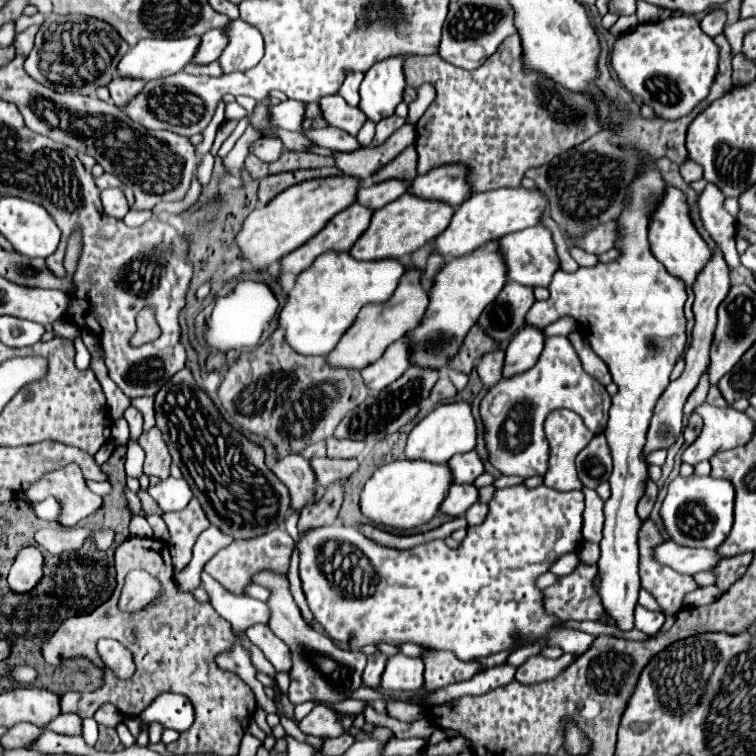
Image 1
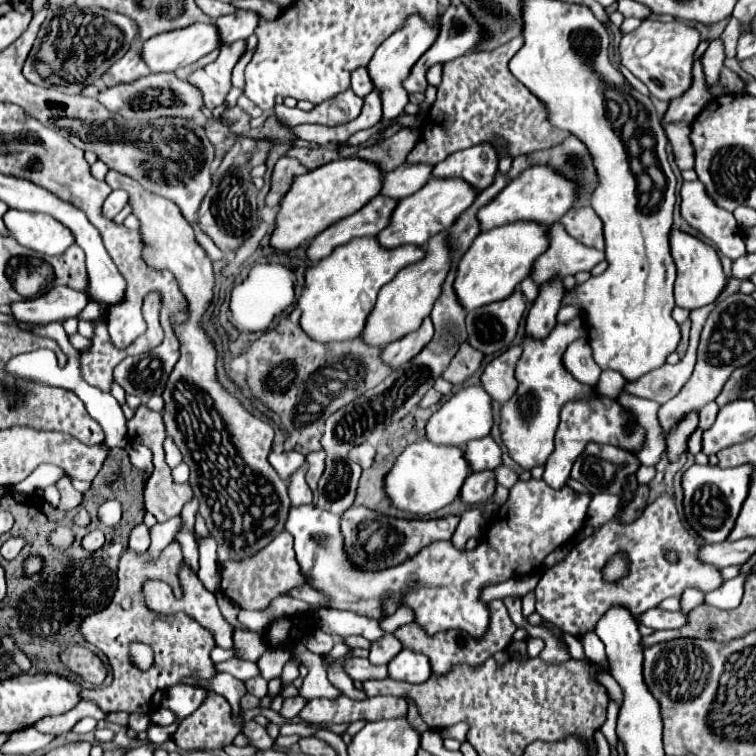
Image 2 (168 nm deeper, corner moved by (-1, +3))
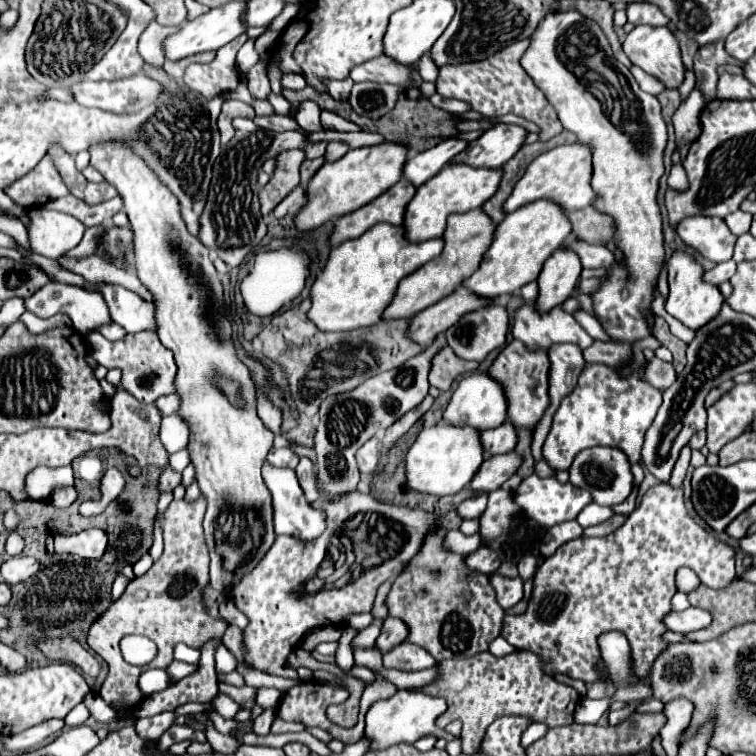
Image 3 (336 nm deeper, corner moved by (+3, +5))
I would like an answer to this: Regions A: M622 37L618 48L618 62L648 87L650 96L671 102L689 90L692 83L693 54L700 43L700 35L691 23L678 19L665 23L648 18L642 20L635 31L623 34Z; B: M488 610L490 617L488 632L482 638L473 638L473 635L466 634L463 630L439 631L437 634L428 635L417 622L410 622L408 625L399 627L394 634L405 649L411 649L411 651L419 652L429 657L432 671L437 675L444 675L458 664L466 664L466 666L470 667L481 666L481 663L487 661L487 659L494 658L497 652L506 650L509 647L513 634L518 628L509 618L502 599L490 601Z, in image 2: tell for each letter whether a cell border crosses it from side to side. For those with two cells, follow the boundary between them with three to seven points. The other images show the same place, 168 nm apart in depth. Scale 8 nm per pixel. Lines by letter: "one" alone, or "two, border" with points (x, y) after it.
A: one
B: one

